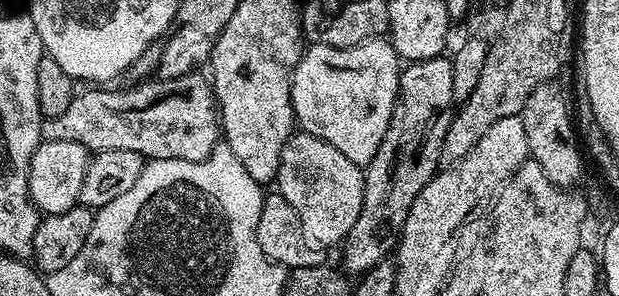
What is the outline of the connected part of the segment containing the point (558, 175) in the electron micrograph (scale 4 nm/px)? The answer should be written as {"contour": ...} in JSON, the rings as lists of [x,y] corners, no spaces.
{"contour":[[[551,80],[537,86],[532,96],[528,96],[520,117],[524,124],[524,132],[528,135],[532,161],[544,168],[544,176],[548,176],[552,184],[574,188],[582,174],[584,154],[576,133],[576,118],[572,113],[571,99],[557,86],[558,84],[557,81]]]}

